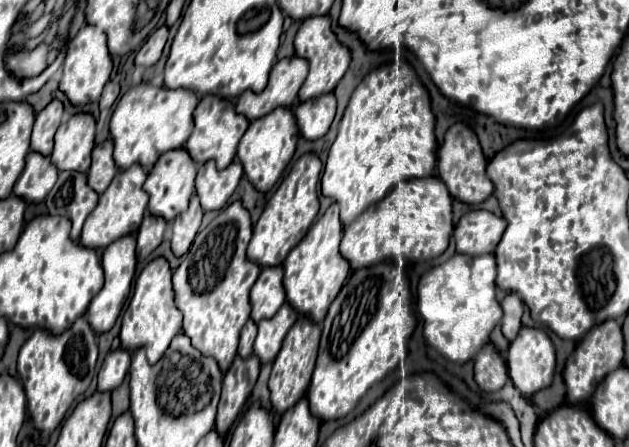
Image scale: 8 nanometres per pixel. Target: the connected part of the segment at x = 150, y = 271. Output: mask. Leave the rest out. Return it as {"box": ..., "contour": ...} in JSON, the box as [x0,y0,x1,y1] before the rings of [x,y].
{"box":[120,257,182,363],"contour":[[[164,257],[152,259],[140,271],[140,275],[134,283],[134,293],[128,303],[128,309],[122,315],[122,329],[120,329],[122,347],[128,351],[144,347],[150,363],[156,363],[164,355],[170,339],[182,329],[182,315],[180,315],[176,301],[174,301],[170,277],[172,277],[172,269],[170,269],[168,261]]]}

